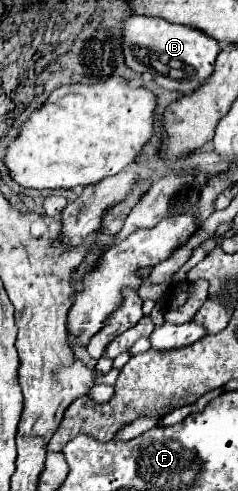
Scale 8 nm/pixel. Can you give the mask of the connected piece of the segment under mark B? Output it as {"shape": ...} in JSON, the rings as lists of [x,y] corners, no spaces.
{"shape":[[[132,16],[124,22],[122,46],[126,64],[134,72],[148,72],[152,78],[166,90],[178,90],[182,94],[192,94],[198,90],[214,72],[214,60],[220,52],[218,42],[192,26],[172,24],[164,18],[150,16]]]}

